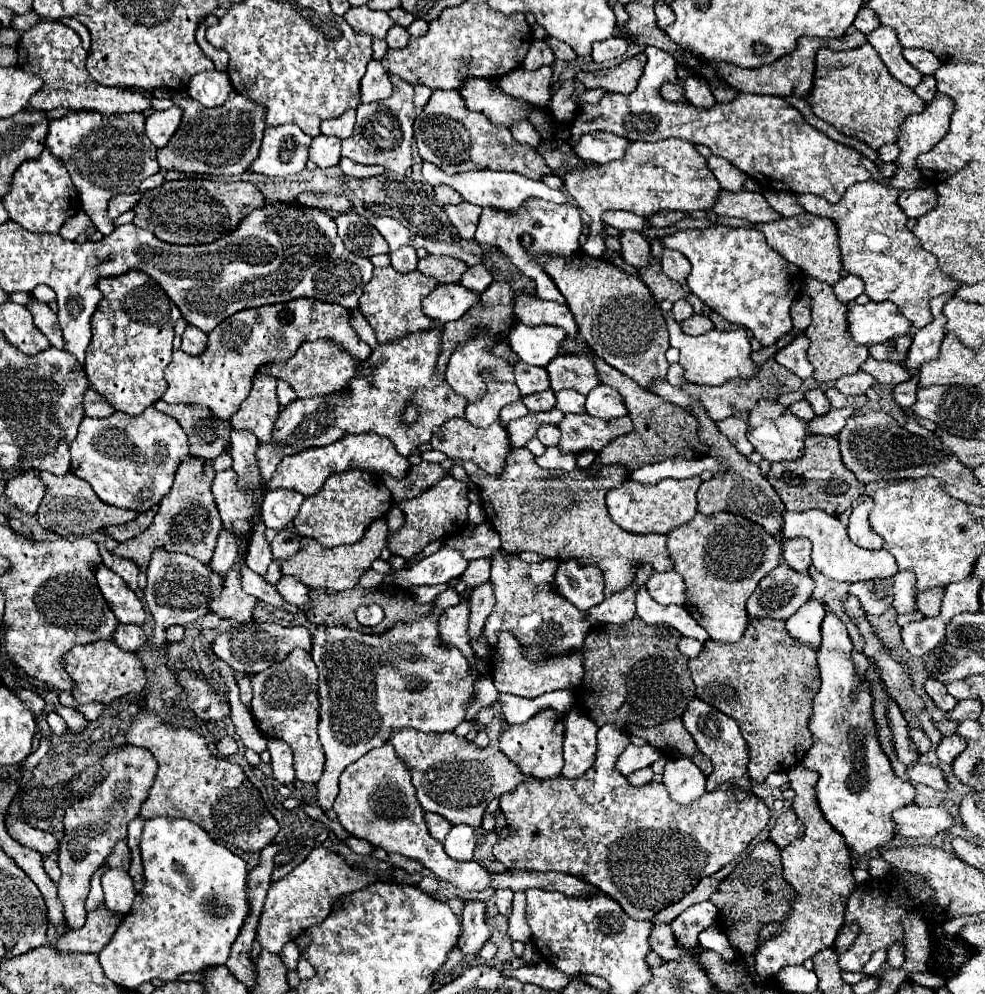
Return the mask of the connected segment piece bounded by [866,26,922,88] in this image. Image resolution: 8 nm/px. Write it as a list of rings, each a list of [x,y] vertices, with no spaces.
[[[880,26],[874,32],[870,32],[866,38],[878,50],[882,62],[886,64],[886,68],[890,70],[890,74],[896,80],[900,80],[902,84],[906,84],[910,88],[916,88],[922,82],[922,74],[904,60],[904,56],[902,56],[904,48],[902,48],[900,38],[894,28]]]

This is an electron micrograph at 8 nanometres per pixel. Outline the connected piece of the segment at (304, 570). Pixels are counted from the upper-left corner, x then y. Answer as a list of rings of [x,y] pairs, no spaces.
[[[386,518],[374,520],[366,528],[360,542],[354,542],[354,544],[324,548],[322,544],[318,544],[312,538],[300,538],[298,554],[292,556],[290,560],[284,560],[280,570],[282,570],[282,574],[298,578],[308,588],[326,588],[326,590],[334,590],[334,592],[348,590],[348,588],[354,588],[358,584],[358,580],[364,572],[370,570],[372,562],[380,556],[380,550],[384,546],[384,542],[386,542]]]

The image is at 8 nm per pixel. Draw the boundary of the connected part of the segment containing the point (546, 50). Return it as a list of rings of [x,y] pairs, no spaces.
[[[534,40],[530,44],[530,50],[528,50],[522,66],[526,70],[536,70],[536,68],[552,64],[552,62],[554,62],[554,54],[550,52],[550,46],[546,44],[546,40]]]

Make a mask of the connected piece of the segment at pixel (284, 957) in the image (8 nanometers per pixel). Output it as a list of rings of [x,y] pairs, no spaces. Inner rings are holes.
[[[288,942],[288,944],[280,950],[280,960],[284,962],[284,966],[286,966],[288,970],[296,970],[298,958],[300,958],[300,950],[298,950],[296,942]]]

